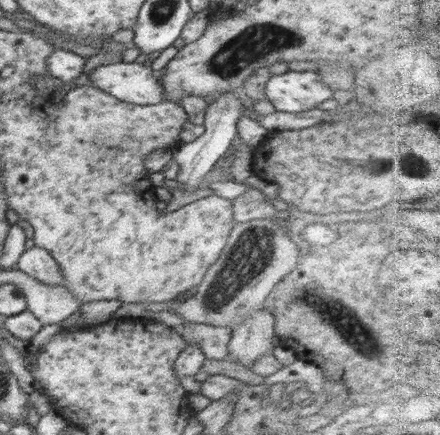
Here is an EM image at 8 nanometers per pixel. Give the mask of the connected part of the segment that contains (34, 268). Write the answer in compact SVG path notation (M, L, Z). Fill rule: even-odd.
M34 246L26 250L17 261L17 269L32 279L50 286L62 286L64 276L59 265L45 249Z

